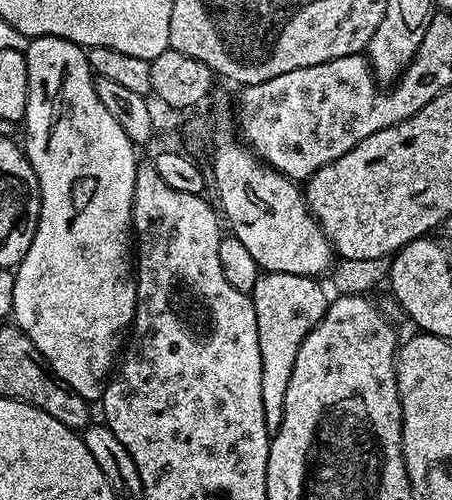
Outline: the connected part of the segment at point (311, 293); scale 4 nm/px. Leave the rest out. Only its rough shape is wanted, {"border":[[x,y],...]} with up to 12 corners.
{"border":[[261,273],[250,295],[262,408],[282,424],[302,340],[330,298],[316,278]]}

